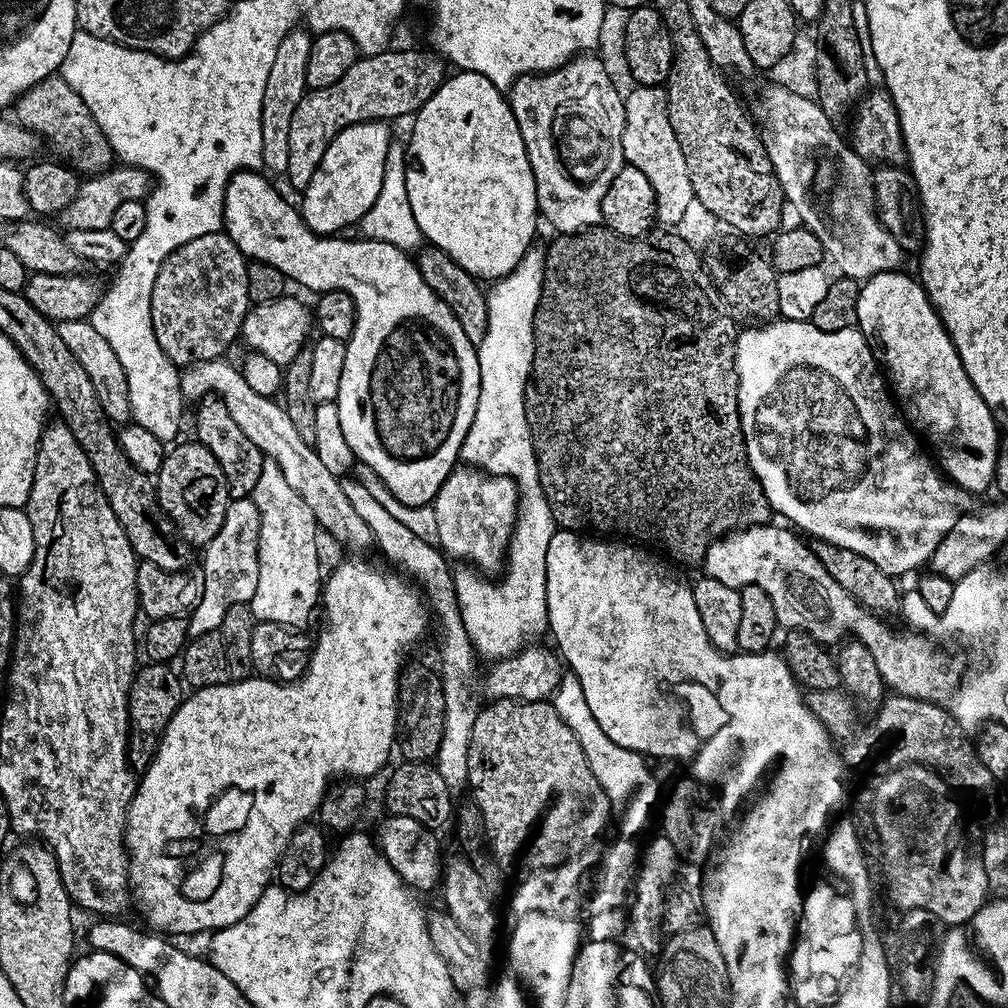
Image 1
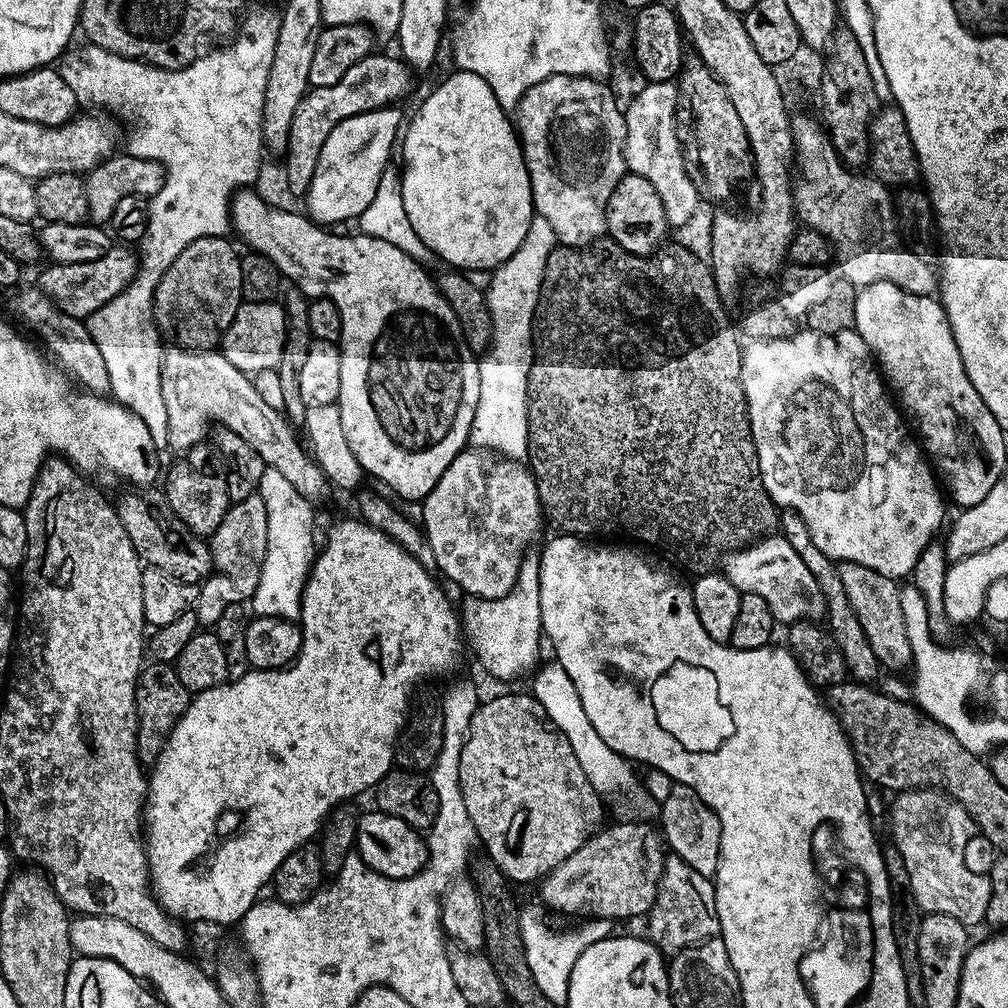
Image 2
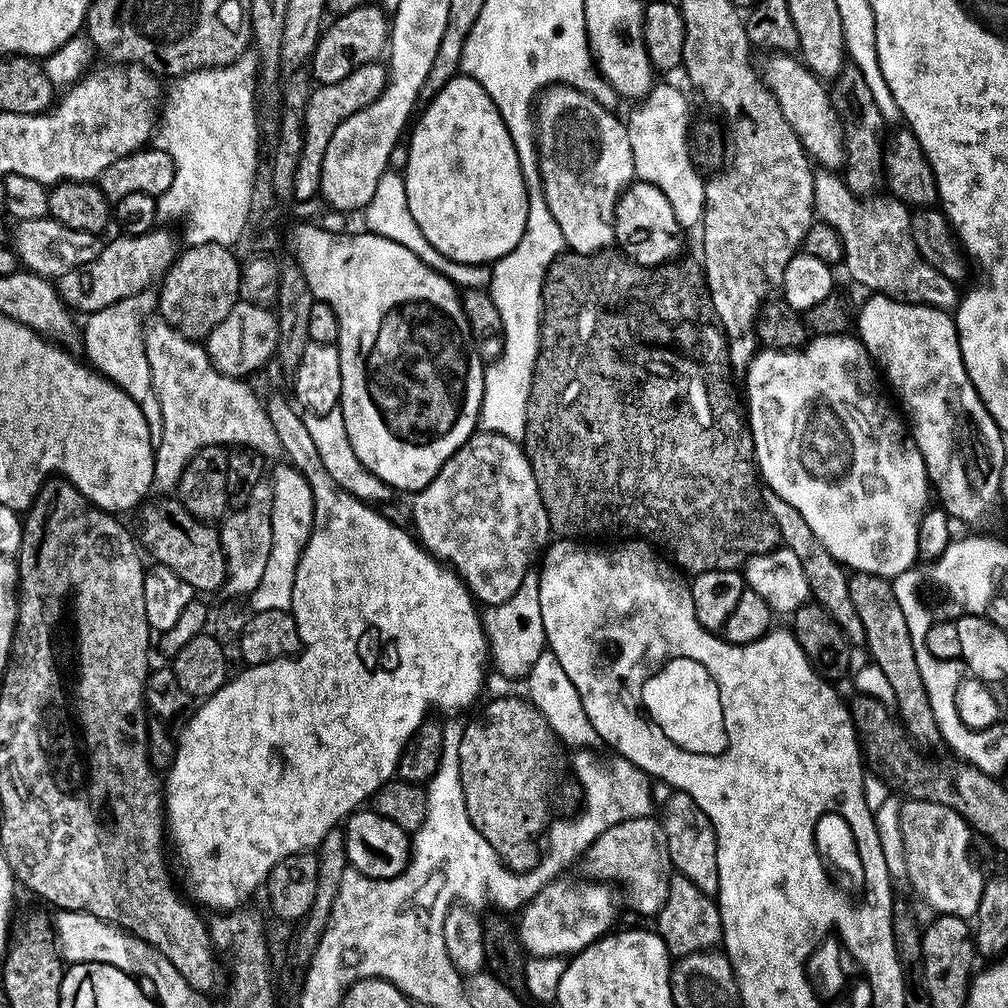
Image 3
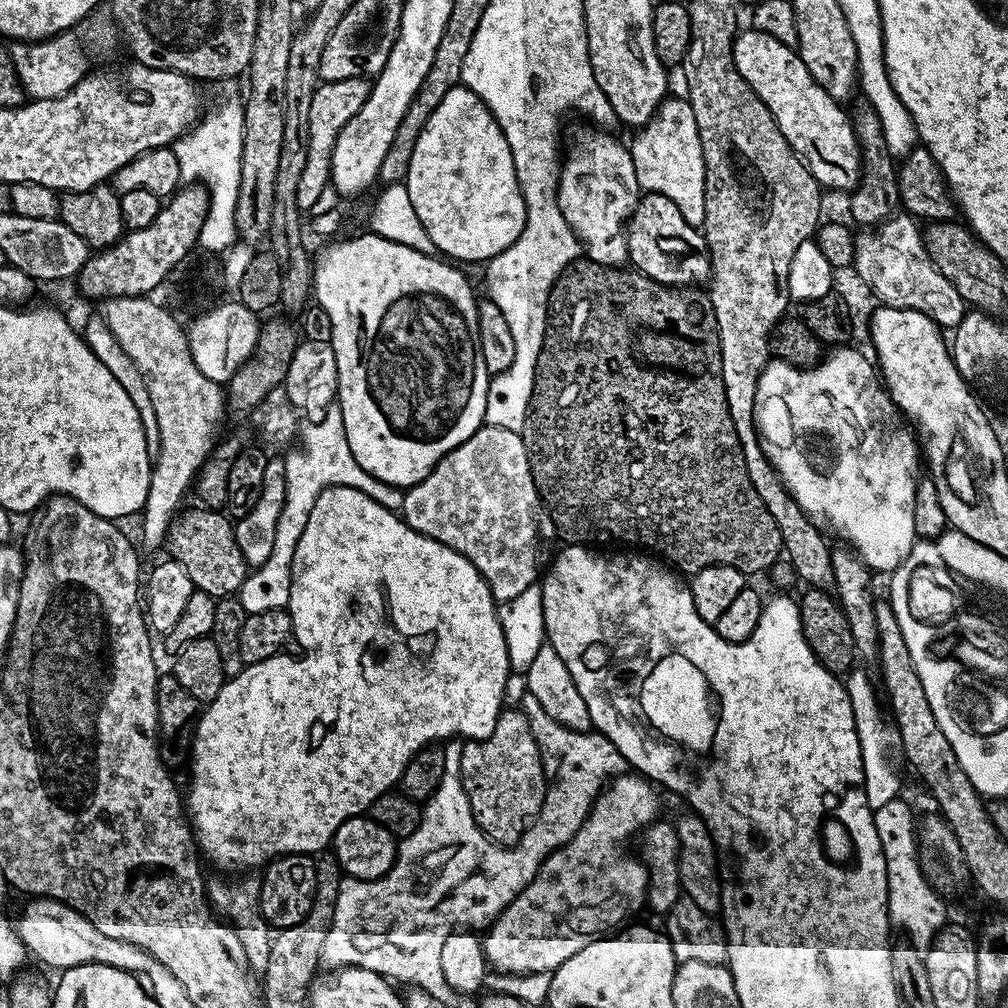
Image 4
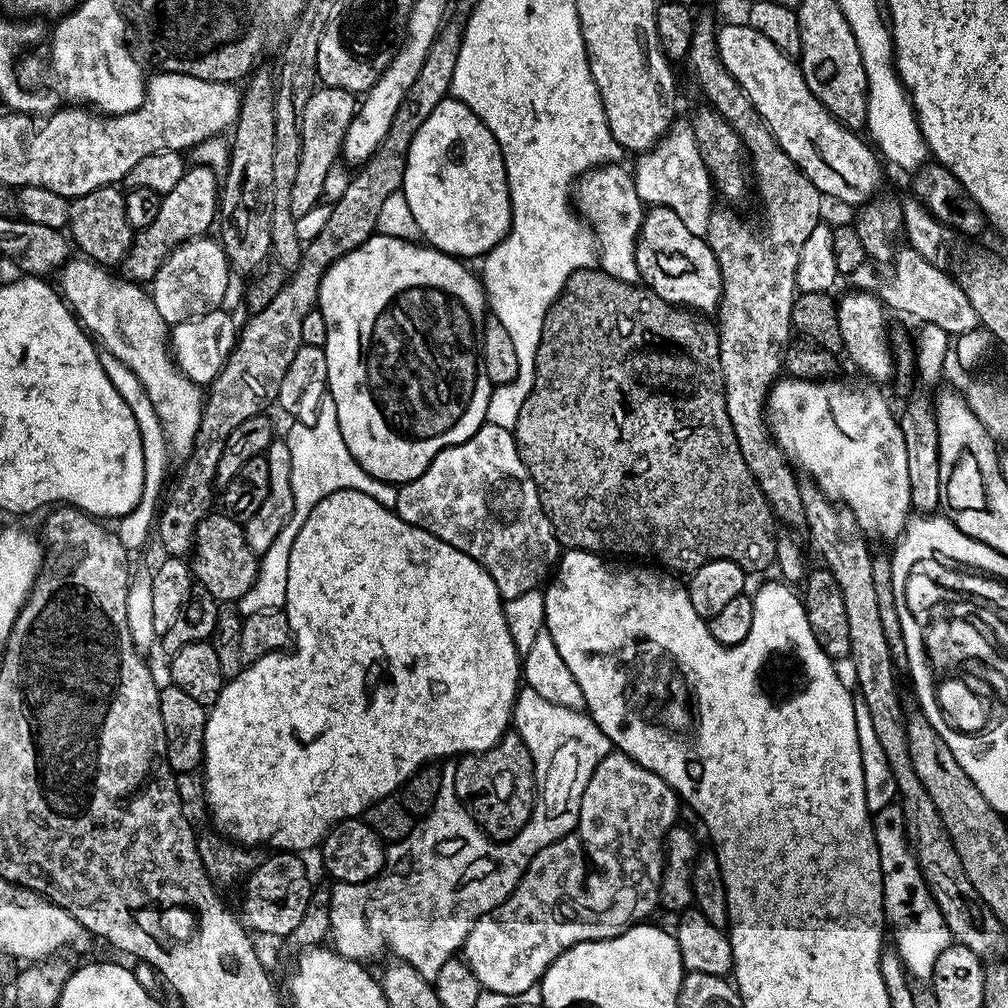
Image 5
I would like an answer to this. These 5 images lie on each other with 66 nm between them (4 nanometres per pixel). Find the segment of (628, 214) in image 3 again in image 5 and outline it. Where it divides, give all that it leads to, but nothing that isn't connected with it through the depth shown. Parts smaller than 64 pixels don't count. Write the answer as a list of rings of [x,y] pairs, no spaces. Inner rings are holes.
[[[652,206],[645,211],[636,239],[636,265],[640,280],[670,305],[708,314],[720,303],[722,278],[718,258],[714,258],[714,250],[710,250],[707,239],[690,234],[690,229],[674,210]]]

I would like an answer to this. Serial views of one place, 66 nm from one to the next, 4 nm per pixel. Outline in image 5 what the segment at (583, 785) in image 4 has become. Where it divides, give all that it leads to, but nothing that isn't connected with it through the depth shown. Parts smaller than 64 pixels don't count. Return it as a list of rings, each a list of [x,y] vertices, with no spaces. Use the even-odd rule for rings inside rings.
[[[527,686],[518,692],[518,720],[519,716],[518,735],[532,759],[532,771],[536,773],[536,801],[532,806],[532,817],[524,829],[514,838],[499,842],[481,832],[472,821],[464,801],[456,797],[454,771],[445,771],[435,806],[413,827],[405,840],[393,843],[387,849],[386,860],[390,867],[365,884],[336,882],[331,885],[330,940],[340,955],[347,960],[368,962],[371,956],[388,947],[397,961],[414,966],[424,976],[435,978],[438,970],[457,955],[477,918],[498,906],[511,894],[514,886],[518,886],[530,861],[546,846],[576,829],[586,782],[590,782],[590,774],[594,774],[600,759],[613,751],[611,742],[587,711],[546,702],[538,690]]]

